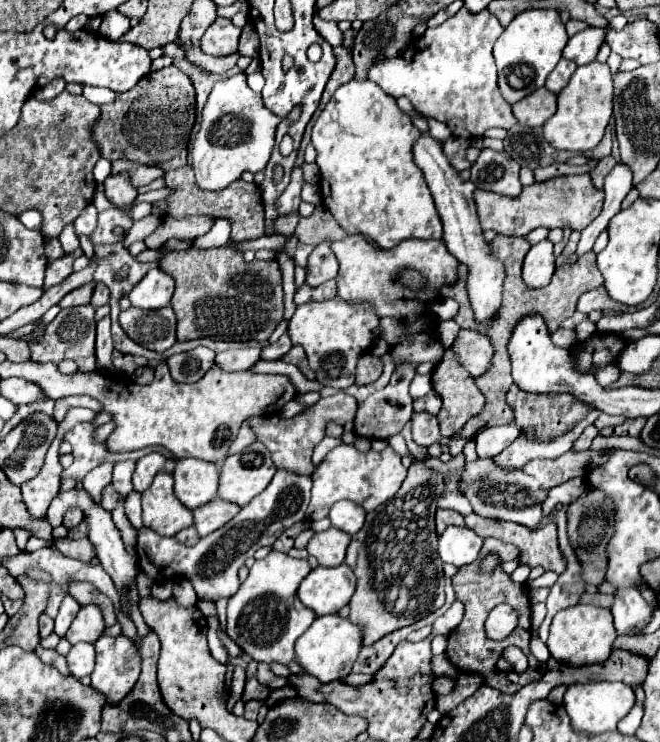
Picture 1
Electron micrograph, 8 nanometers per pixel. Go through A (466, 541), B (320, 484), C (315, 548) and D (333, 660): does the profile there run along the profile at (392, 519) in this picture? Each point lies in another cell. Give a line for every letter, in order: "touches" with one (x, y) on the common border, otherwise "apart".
A: touches (437, 550)
B: touches (392, 495)
C: touches (346, 548)
D: touches (359, 627)

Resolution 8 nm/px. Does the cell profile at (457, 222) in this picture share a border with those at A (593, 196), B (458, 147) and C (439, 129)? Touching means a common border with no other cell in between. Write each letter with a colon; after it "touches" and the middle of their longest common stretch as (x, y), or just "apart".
A: touches (476, 210)
B: touches (448, 159)
C: touches (435, 138)

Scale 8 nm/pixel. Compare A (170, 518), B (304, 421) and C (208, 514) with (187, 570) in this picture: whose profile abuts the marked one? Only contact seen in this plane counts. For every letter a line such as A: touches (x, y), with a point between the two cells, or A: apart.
A: touches (158, 534)
B: touches (293, 473)
C: touches (222, 525)

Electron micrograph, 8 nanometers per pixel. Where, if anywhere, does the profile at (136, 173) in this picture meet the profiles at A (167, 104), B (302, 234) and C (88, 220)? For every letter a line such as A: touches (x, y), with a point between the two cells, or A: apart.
A: touches (141, 163)
B: apart
C: apart

